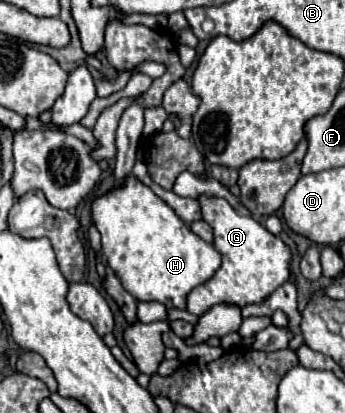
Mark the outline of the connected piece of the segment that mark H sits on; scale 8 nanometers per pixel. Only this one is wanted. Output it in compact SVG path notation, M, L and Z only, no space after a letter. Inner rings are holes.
M134 174L126 178L126 186L118 186L118 190L110 188L106 194L92 200L92 224L102 234L102 256L108 260L108 266L116 272L122 286L134 294L136 300L156 300L162 302L166 308L186 308L188 292L206 282L220 266L220 254L210 242L204 242L196 236L186 222L182 222L162 198L158 198L150 186L138 182Z

